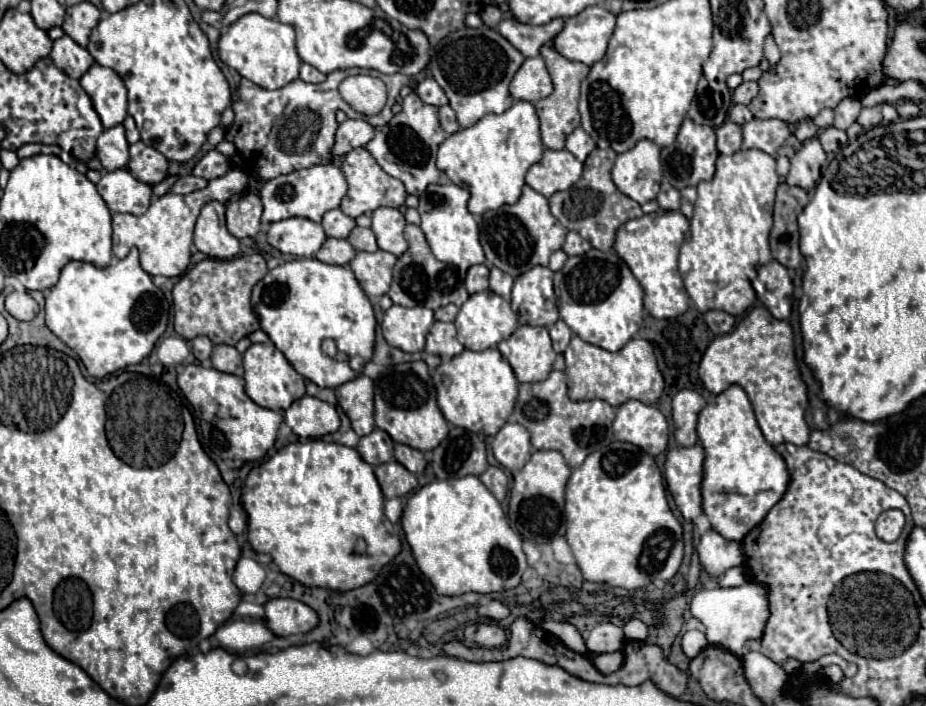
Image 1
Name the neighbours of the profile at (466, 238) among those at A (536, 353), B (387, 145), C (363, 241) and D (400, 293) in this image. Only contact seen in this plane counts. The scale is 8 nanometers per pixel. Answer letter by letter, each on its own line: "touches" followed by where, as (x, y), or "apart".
A: apart
B: touches (432, 183)
C: apart
D: touches (438, 259)

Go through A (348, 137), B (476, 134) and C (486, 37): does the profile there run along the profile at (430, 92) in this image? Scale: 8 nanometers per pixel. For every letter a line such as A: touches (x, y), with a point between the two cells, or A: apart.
A: apart
B: apart
C: touches (440, 87)

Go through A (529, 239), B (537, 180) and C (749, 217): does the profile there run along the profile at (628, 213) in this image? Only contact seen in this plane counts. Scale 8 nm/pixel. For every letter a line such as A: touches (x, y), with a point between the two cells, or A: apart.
A: touches (554, 217)
B: touches (572, 185)
C: apart

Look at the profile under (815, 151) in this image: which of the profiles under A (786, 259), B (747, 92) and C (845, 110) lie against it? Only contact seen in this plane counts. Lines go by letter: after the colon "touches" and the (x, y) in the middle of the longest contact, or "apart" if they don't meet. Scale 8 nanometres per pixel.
A: touches (796, 186)
B: apart
C: apart

